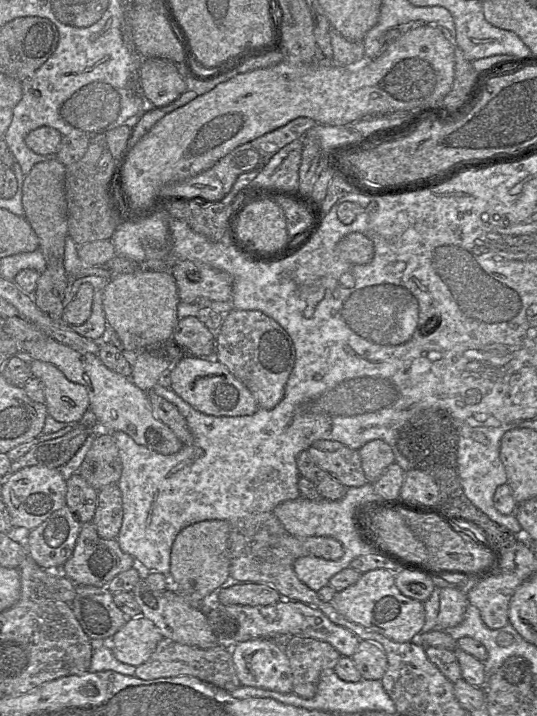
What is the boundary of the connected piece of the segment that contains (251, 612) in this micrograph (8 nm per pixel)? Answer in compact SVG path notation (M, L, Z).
M281 595L279 602L268 606L219 604L205 616L218 640L218 646L229 649L248 640L300 636L327 642L342 656L352 657L361 641L350 630L334 624L320 610Z

